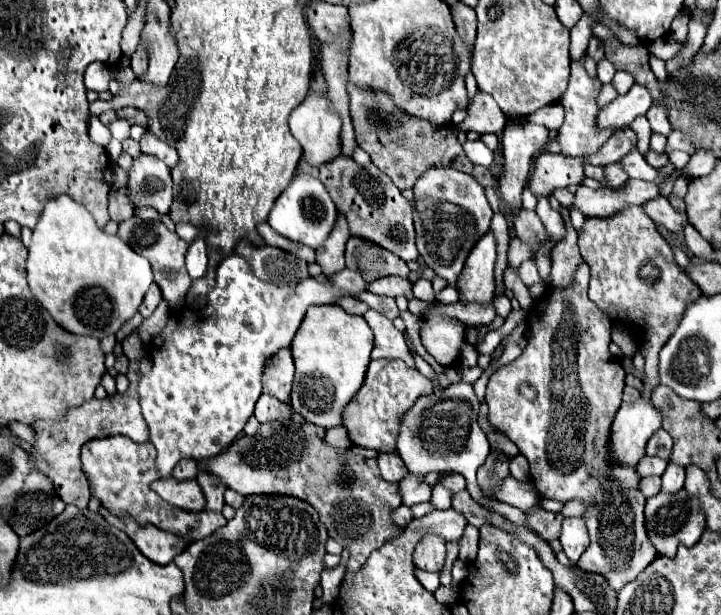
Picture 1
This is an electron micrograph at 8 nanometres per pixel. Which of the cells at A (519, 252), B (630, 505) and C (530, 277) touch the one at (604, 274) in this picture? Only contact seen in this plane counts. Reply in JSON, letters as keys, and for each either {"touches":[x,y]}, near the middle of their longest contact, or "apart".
{"A":"apart","B":{"touches":[589,296]},"C":"apart"}

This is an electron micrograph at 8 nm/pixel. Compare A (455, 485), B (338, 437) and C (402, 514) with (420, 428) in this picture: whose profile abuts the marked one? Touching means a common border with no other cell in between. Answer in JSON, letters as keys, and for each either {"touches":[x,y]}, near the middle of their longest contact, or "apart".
{"A":{"touches":[460,474]},"B":"apart","C":"apart"}

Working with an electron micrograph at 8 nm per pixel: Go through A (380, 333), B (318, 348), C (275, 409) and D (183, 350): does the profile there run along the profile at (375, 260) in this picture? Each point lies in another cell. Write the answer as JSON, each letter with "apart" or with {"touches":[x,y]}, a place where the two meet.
{"A":"apart","B":"apart","C":"apart","D":{"touches":[359,273]}}

